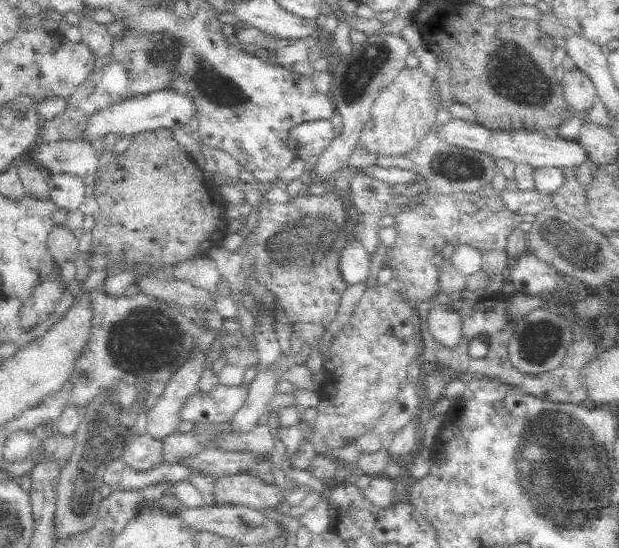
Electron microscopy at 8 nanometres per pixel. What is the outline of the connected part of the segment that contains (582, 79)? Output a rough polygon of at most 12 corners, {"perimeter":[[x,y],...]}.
{"perimeter":[[576,63],[564,73],[564,96],[572,109],[599,100],[593,78]]}

